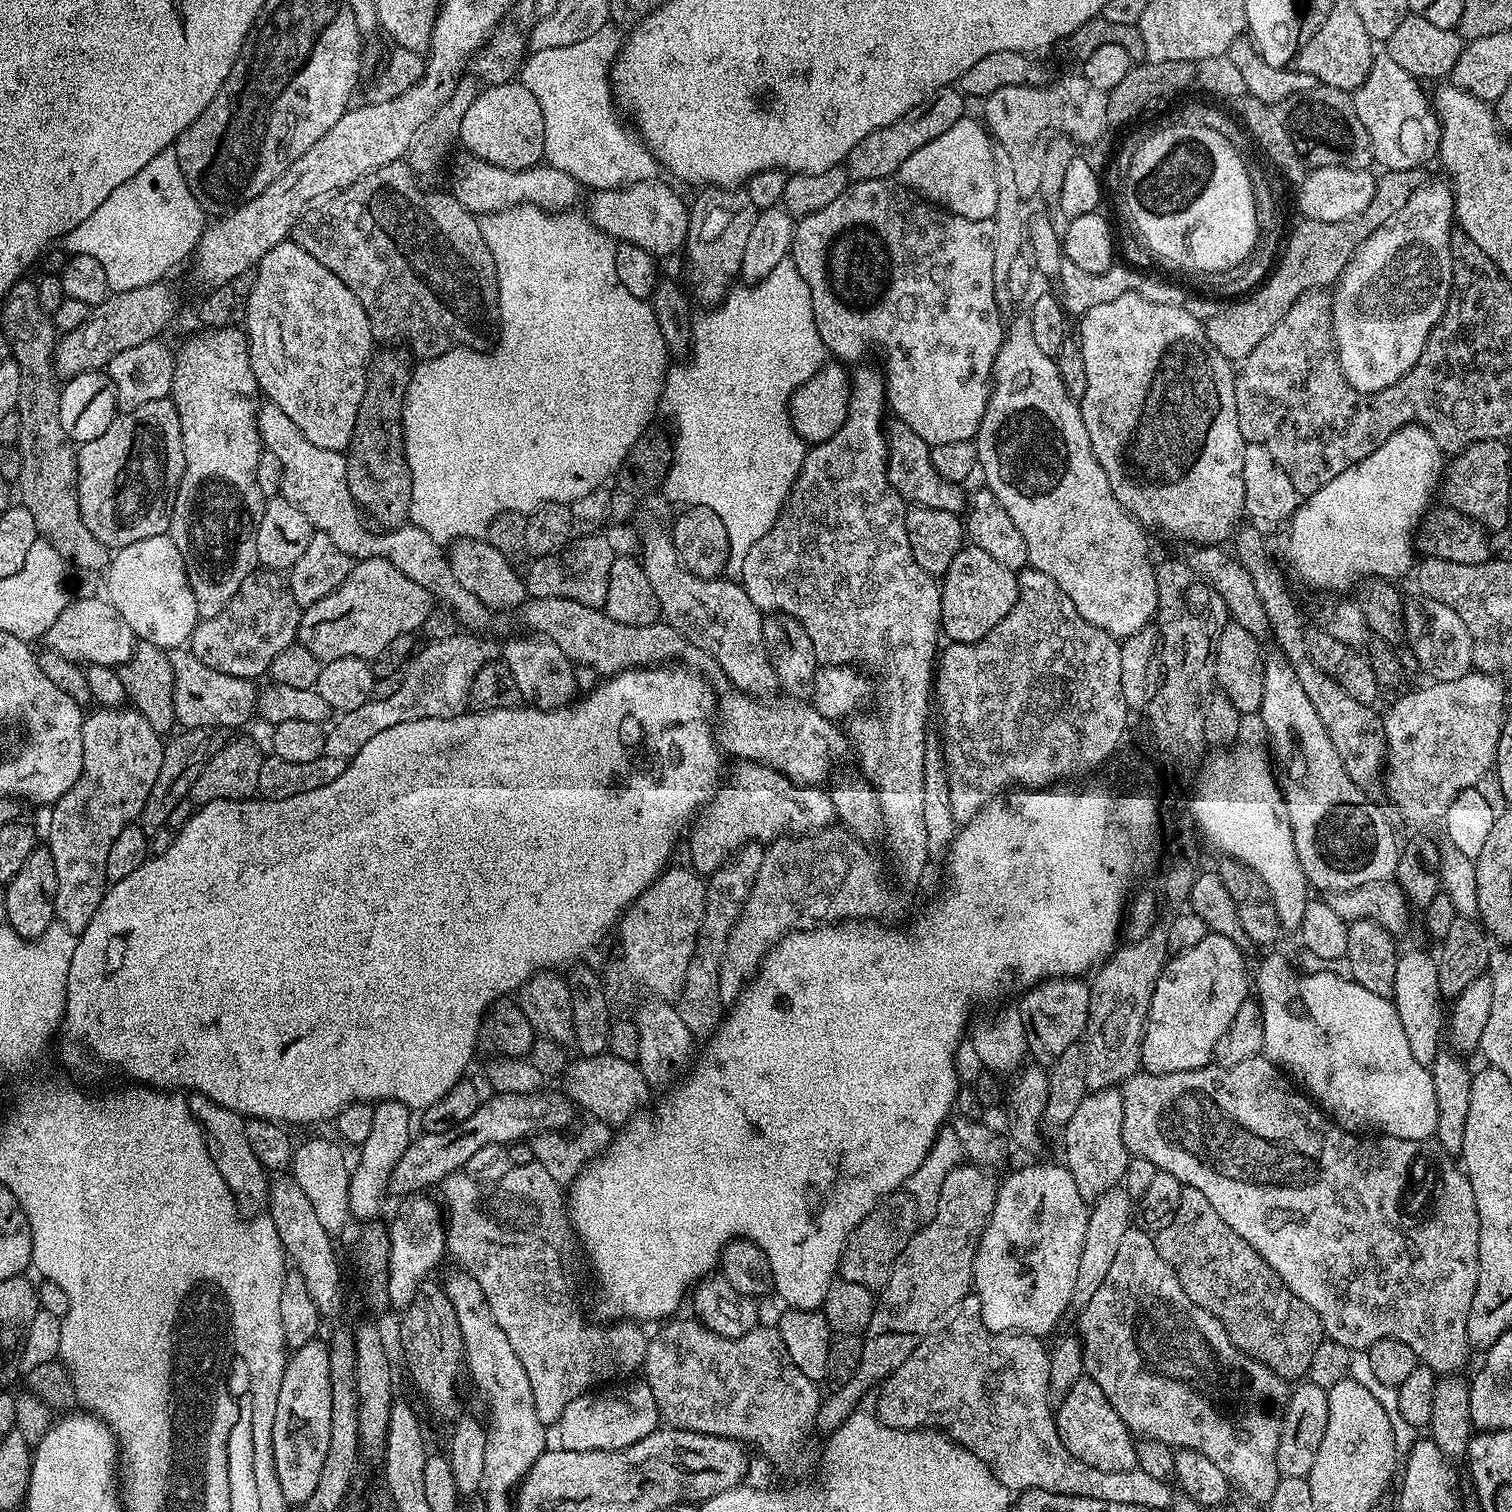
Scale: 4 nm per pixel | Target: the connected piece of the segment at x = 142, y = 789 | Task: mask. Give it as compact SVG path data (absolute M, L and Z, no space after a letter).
M117 706L115 708L97 707L95 711L92 713L89 711L85 715L84 725L82 726L82 774L78 778L78 782L74 782L74 786L70 786L70 790L66 794L62 794L62 798L51 805L50 812L52 812L52 817L48 820L46 847L48 847L50 854L54 858L54 870L58 873L56 920L62 926L66 926L66 930L70 934L79 934L86 930L86 926L90 926L90 918L94 918L94 910L98 910L102 898L106 895L106 889L110 884L110 881L106 878L106 858L110 854L110 846L114 843L114 838L118 838L118 834L122 834L122 830L126 830L126 826L139 821L142 806L146 806L146 797L150 795L150 790L158 778L158 769L162 766L162 754L164 753L165 745L161 733L156 732L152 723L141 712L137 712L131 706Z

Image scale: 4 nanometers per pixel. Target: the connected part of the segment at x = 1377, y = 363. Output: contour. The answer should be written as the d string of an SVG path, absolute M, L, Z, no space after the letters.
M1436 180L1433 184L1431 182L1421 184L1420 188L1410 196L1410 202L1406 202L1406 206L1402 206L1400 213L1389 224L1384 224L1378 230L1374 230L1374 234L1370 234L1370 238L1366 238L1366 242L1362 242L1362 246L1350 258L1350 262L1344 267L1343 274L1334 285L1334 291L1331 293L1332 338L1336 342L1336 357L1346 382L1350 382L1350 386L1354 386L1359 392L1377 392L1383 388L1389 388L1391 384L1397 384L1418 362L1418 358L1430 338L1432 327L1440 322L1448 305L1452 289L1452 233L1456 199L1452 197L1451 183L1441 180Z

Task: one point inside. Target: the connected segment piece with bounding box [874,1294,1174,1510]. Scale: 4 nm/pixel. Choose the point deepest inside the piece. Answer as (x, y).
(988, 1391)

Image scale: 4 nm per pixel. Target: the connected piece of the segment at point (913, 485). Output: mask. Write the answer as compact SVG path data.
M892 418L887 421L888 437L888 480L892 488L905 502L912 506L963 513L966 508L966 492L958 484L952 484L934 470L931 447L906 422Z

